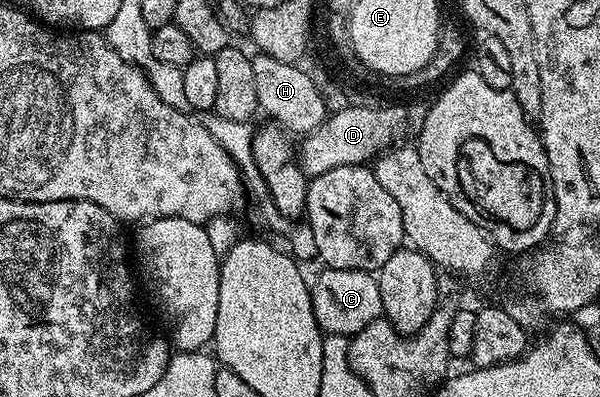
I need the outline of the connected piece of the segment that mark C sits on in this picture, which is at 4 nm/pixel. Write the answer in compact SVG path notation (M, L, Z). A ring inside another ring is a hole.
M320 269L315 282L310 283L313 316L324 335L341 334L354 336L378 318L383 317L381 288L378 277L366 270Z

